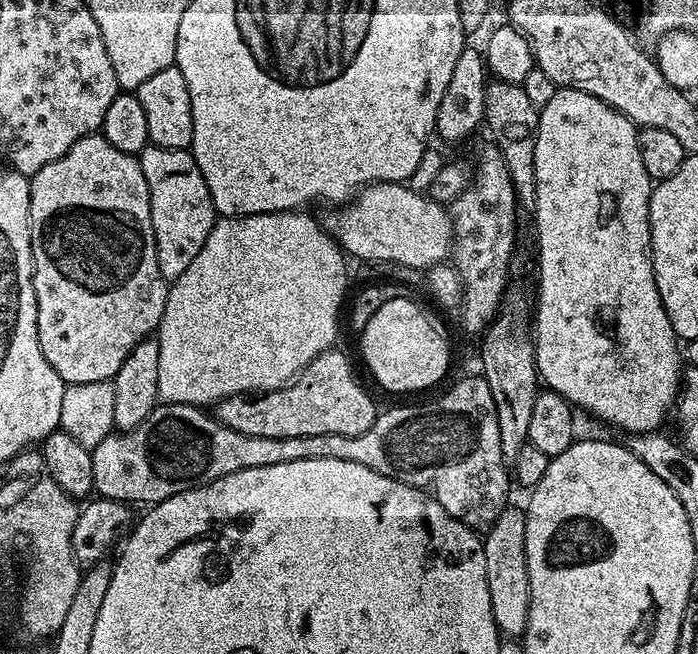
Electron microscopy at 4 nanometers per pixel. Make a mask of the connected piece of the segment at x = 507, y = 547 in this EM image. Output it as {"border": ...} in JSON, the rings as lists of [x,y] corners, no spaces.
{"border":[[[505,506],[489,528],[483,533],[482,543],[486,554],[486,583],[490,590],[490,610],[494,614],[496,629],[501,637],[520,638],[526,630],[526,618],[530,618],[530,574],[526,566],[526,512],[523,507]]]}

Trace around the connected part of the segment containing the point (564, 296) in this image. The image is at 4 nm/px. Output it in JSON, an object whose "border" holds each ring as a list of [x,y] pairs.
{"border":[[[557,87],[554,98],[550,98],[550,102],[546,102],[546,106],[540,109],[540,121],[538,122],[536,145],[534,146],[534,174],[536,175],[536,207],[534,209],[534,215],[536,215],[536,232],[540,235],[540,297],[537,298],[536,302],[534,300],[536,371],[541,381],[543,381],[543,383],[547,385],[551,391],[562,394],[565,398],[567,398],[569,404],[575,406],[577,409],[585,408],[590,415],[597,416],[598,419],[605,420],[606,423],[613,424],[616,428],[621,428],[621,430],[624,431],[624,434],[639,434],[641,432],[657,431],[657,429],[661,427],[660,423],[662,423],[667,416],[669,419],[670,413],[673,411],[674,405],[680,395],[680,385],[682,383],[682,348],[678,343],[676,331],[670,326],[670,318],[666,314],[666,306],[662,306],[662,298],[658,294],[658,286],[656,285],[654,270],[652,269],[650,198],[652,197],[654,182],[646,174],[646,166],[642,166],[642,154],[640,153],[640,138],[638,135],[637,125],[633,124],[632,121],[627,120],[621,112],[614,110],[606,102],[602,102],[598,98],[594,98],[594,94],[586,94],[582,90],[574,90],[573,88]]]}

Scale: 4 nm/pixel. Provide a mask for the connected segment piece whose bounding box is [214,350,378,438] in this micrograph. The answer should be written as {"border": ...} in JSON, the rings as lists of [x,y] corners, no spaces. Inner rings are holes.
{"border":[[[337,350],[318,354],[291,384],[272,392],[231,396],[215,405],[214,415],[230,430],[262,438],[302,438],[306,434],[357,436],[376,420],[378,407],[360,385],[352,364]]]}

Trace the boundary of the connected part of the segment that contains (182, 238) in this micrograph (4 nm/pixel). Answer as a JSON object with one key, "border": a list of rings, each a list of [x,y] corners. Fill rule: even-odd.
{"border":[[[149,143],[148,147],[138,154],[138,159],[150,190],[150,218],[154,222],[158,270],[162,270],[164,280],[171,282],[186,271],[186,266],[190,266],[194,258],[198,258],[198,250],[206,246],[206,238],[210,238],[210,230],[217,222],[218,213],[210,198],[210,190],[206,190],[206,178],[202,178],[202,170],[198,170],[198,162],[191,151],[183,148],[163,148]]]}

